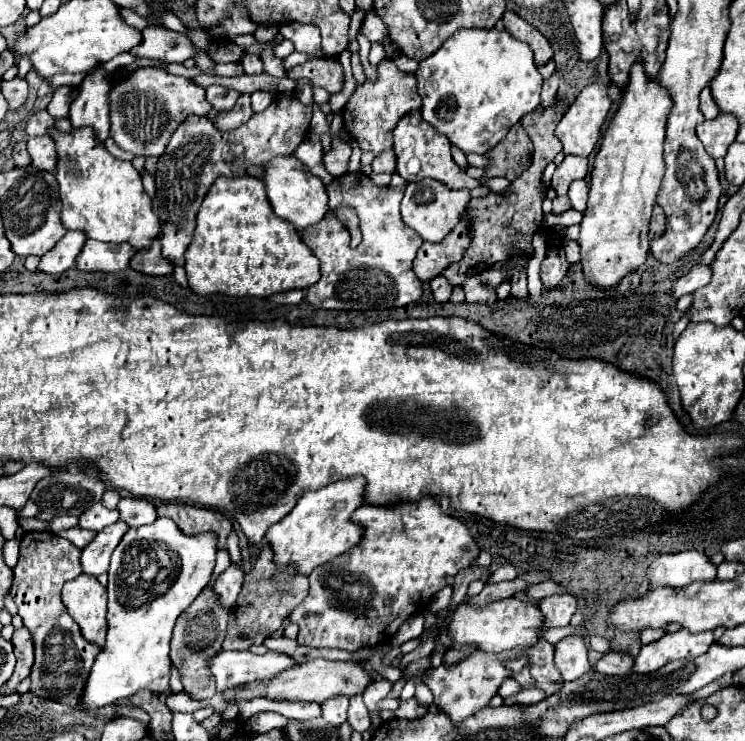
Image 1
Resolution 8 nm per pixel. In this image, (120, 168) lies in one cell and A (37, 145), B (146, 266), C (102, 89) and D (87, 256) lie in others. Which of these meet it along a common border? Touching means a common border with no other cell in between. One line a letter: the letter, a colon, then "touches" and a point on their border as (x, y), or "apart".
A: touches (56, 151)
B: touches (149, 247)
C: touches (92, 131)
D: touches (113, 243)

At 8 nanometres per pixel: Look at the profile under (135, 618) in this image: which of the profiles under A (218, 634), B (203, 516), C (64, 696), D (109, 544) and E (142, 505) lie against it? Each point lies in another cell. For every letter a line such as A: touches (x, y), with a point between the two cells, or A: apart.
A: touches (176, 622)
B: touches (189, 533)
C: touches (86, 680)
D: touches (114, 549)
E: touches (143, 524)

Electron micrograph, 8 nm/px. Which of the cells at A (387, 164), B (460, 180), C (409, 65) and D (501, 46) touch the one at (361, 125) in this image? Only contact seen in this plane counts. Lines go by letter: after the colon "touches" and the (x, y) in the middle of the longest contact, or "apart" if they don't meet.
A: touches (383, 151)
B: touches (398, 122)
C: touches (401, 69)
D: touches (418, 91)

